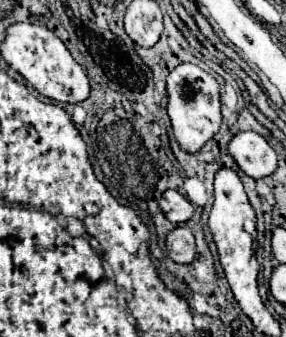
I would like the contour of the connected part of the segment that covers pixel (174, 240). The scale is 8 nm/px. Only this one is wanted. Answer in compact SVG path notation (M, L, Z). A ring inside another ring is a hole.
M186 226L174 228L166 236L166 252L168 256L178 262L178 264L190 264L196 254L196 244L194 244L194 234Z

